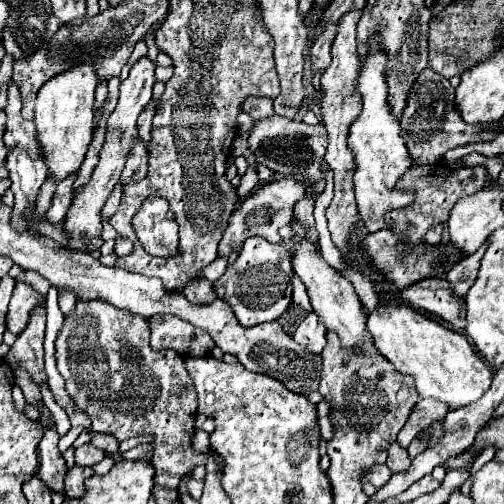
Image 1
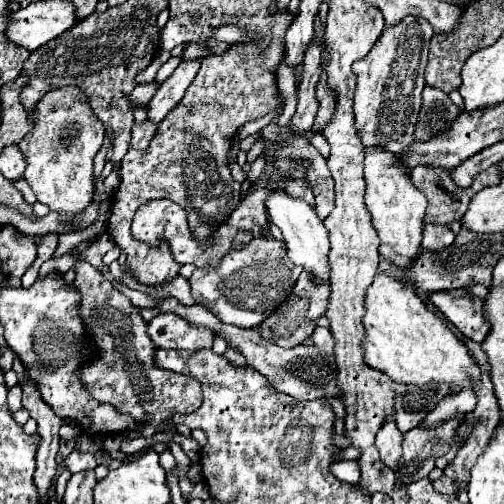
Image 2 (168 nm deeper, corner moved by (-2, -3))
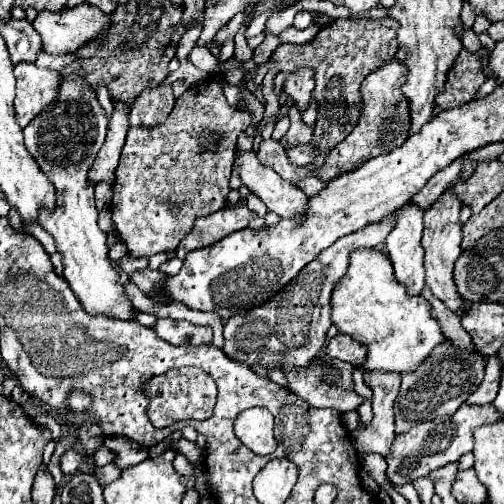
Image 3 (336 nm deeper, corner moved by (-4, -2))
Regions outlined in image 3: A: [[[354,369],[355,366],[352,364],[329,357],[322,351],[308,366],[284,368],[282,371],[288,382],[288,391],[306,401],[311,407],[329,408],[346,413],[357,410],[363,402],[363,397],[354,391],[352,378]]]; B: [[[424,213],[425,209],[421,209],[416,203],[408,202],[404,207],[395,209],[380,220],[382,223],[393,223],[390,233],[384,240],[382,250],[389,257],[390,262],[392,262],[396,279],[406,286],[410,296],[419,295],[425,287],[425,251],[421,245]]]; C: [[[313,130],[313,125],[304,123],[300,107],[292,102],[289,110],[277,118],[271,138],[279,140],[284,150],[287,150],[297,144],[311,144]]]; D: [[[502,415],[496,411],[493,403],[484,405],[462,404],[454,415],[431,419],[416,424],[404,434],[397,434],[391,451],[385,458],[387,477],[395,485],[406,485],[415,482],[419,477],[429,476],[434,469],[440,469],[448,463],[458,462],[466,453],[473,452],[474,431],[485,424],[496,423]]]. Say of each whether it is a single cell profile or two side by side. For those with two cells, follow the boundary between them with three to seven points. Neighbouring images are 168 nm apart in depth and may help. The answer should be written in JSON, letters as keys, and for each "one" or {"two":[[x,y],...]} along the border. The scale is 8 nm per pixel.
{"A":"one","B":"one","C":{"two":[[286,112],[289,126],[278,139]]},"D":"one"}

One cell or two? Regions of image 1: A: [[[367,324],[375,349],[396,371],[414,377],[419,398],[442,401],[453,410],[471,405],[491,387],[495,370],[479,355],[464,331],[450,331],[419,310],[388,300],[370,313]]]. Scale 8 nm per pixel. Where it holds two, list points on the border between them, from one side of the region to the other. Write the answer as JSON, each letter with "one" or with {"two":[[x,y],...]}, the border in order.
{"A":"one"}

